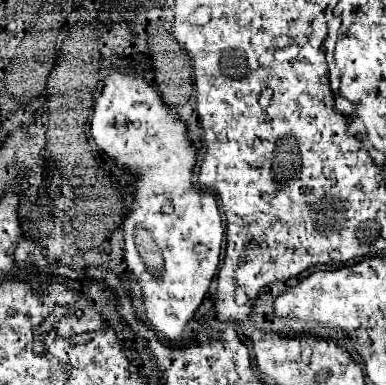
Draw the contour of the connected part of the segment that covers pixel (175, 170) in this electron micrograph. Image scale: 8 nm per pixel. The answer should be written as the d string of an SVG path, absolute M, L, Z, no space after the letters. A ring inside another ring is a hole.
M110 68L104 80L102 95L96 103L100 103L100 115L96 113L98 107L94 105L94 117L90 121L90 133L96 145L114 159L119 169L126 170L139 179L132 183L134 207L124 221L128 269L140 285L144 315L152 331L170 343L178 343L186 331L186 325L192 321L196 309L200 307L220 263L224 227L216 199L212 193L200 193L198 189L192 189L196 149L186 135L186 127L180 115L170 111L142 77ZM148 159L152 159L150 163L156 167L148 169Z

